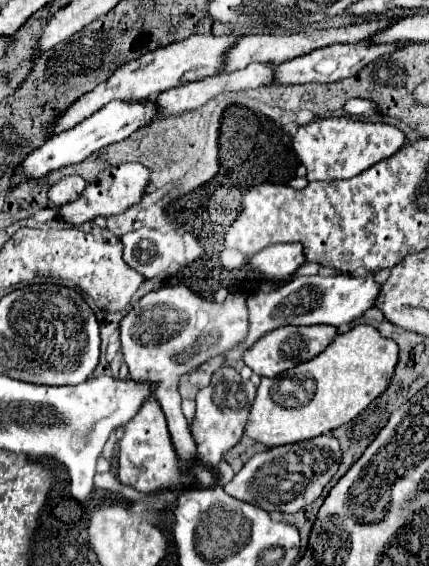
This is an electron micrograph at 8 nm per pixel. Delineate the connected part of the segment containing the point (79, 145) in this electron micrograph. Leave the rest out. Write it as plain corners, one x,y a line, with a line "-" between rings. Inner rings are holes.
154,100
110,102
102,110
94,112
90,118
82,120
78,126
74,126
70,130
64,130
62,134
52,136
42,148
32,152
24,160
24,166
16,168
16,174
22,176
22,178
40,178
40,176
46,176
50,170
58,170
58,168
68,166
68,164
78,164
78,162
86,160
90,154
94,154
96,150
100,150
104,146
110,146
114,142
122,142
130,134
134,134
136,130
152,124
158,118
158,114
160,114
160,108

